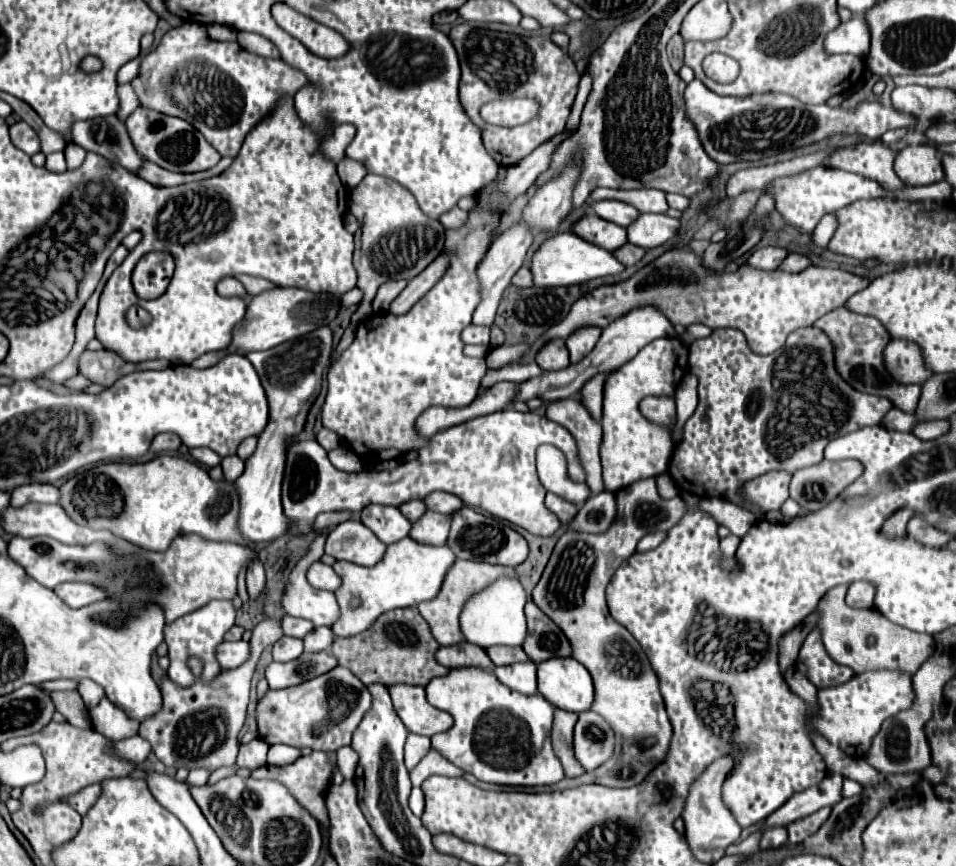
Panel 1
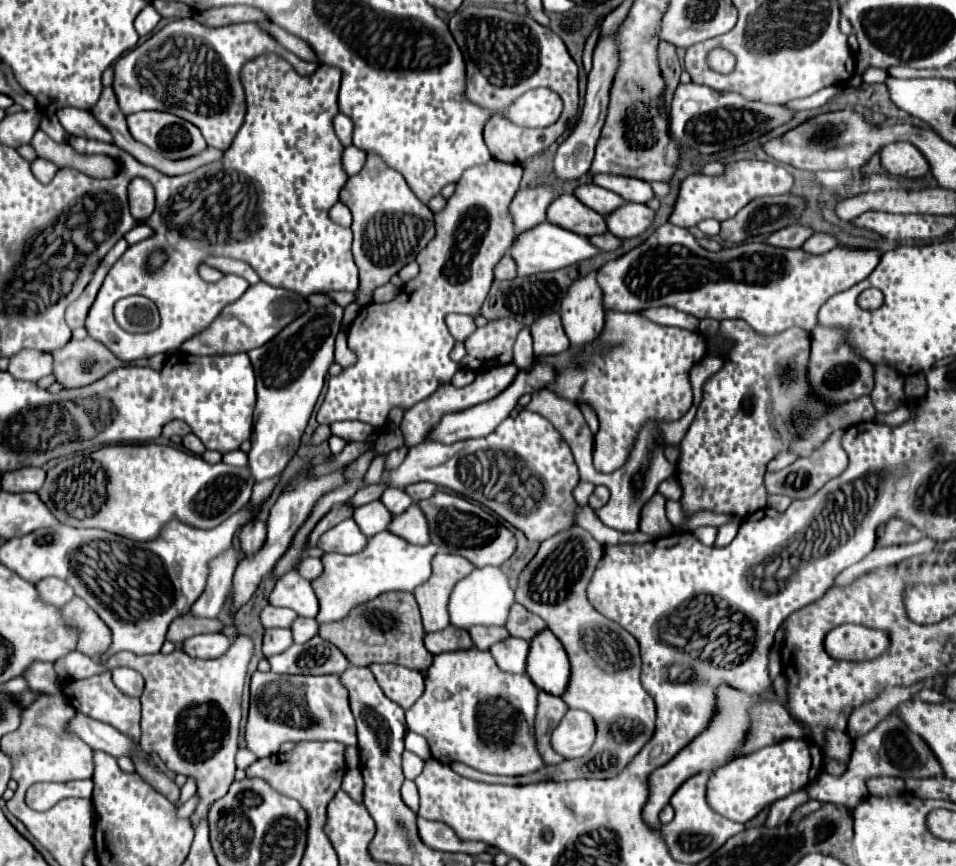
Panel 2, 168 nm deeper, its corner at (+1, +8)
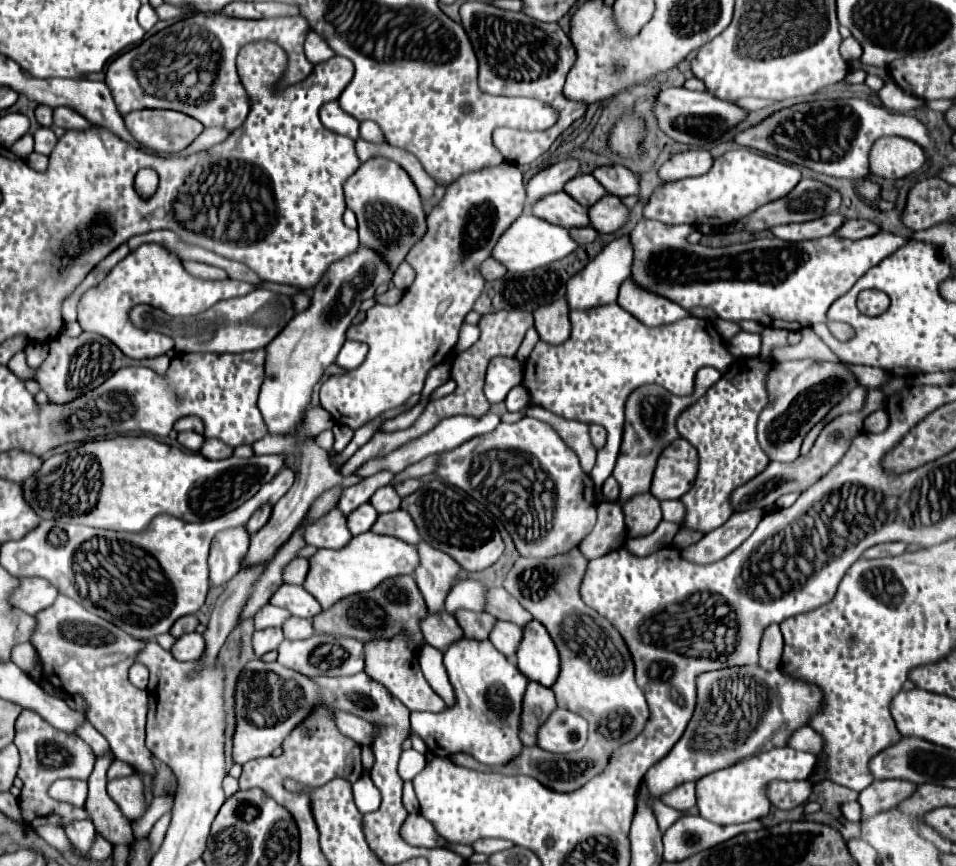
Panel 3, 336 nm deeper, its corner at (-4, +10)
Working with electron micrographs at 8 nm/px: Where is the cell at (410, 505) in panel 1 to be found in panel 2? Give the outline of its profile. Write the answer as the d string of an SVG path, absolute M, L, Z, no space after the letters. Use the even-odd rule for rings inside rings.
M386 489L384 493L382 493L382 497L380 497L380 501L388 507L388 511L390 513L394 513L394 515L400 515L400 513L404 513L410 505L412 505L412 499L410 499L410 495L406 493L406 491L402 491L402 489Z

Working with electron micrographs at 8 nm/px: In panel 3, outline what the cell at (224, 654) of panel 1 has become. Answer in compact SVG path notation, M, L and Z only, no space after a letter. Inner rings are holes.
M199 633L181 635L171 647L171 655L175 655L175 659L179 661L195 661L203 655L203 651L205 651L205 641Z

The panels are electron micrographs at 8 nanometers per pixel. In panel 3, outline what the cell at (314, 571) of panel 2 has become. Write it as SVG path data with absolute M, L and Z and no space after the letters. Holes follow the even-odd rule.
M293 559L289 565L287 565L287 571L283 571L283 583L295 583L295 585L301 585L307 577L307 571L309 571L309 561L307 559Z

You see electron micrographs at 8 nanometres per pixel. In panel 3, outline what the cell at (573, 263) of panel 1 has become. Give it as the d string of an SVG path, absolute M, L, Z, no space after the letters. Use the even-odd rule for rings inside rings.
M523 213L499 237L499 243L495 245L495 251L491 253L491 257L497 259L499 263L503 263L503 267L511 273L525 273L525 271L533 271L537 267L545 267L557 259L563 259L565 255L573 253L575 249L577 249L577 243L569 237L567 229L547 223L531 213Z

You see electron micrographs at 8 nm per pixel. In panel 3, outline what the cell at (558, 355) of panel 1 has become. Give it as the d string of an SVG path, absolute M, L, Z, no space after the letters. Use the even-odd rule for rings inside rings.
M557 299L555 303L535 309L535 329L539 337L551 345L559 345L567 341L571 335L567 301Z

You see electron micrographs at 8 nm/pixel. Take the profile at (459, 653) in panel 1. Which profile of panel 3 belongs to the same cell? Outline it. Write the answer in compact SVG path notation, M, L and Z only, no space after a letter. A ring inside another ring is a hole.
M445 609L439 615L427 615L421 619L421 633L427 645L445 651L453 641L463 637L463 631L455 623L451 615L445 613Z

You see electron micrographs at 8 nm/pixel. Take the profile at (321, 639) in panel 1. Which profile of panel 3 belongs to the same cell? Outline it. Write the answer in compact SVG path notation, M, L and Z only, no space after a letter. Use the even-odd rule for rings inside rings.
M289 617L287 623L283 623L283 635L285 639L309 639L315 635L311 619L301 619L301 617Z

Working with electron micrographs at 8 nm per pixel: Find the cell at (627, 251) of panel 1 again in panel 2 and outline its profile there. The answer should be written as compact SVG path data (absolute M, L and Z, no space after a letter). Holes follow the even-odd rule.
M612 233L590 237L590 241L592 241L598 249L602 249L602 251L616 251L616 249L622 245L622 241L620 241L620 239L616 239Z

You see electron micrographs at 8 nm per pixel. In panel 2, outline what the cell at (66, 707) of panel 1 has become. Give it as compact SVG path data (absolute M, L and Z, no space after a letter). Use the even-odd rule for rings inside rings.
M36 661L34 665L30 665L24 673L28 687L32 687L32 691L38 693L62 693L62 679L56 675L54 665L52 663L42 663Z

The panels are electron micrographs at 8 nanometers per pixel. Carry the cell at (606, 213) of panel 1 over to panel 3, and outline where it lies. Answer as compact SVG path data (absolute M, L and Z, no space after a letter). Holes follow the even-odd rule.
M577 175L575 179L571 179L571 181L565 183L563 191L567 195L575 197L575 201L579 205L583 205L583 207L591 207L603 195L607 195L607 191L603 189L603 185L599 185L593 175Z

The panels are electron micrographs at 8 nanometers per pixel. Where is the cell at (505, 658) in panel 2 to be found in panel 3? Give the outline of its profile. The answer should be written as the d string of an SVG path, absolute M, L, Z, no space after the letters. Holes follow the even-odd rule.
M497 621L495 631L491 631L489 641L509 659L515 661L519 639L523 637L523 629L511 621Z

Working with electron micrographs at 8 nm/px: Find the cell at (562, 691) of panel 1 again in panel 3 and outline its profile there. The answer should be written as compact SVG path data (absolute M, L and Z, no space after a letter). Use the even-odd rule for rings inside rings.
M539 621L527 623L517 651L519 671L535 683L551 687L559 675L559 653Z

